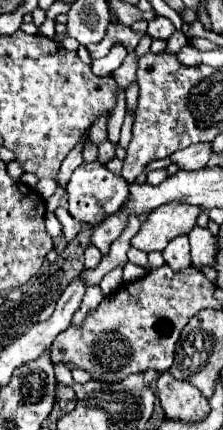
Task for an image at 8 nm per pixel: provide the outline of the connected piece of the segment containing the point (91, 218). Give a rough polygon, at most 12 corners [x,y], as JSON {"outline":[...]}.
{"outline":[[83,162],[67,184],[69,214],[95,224],[129,196],[125,178]]}

